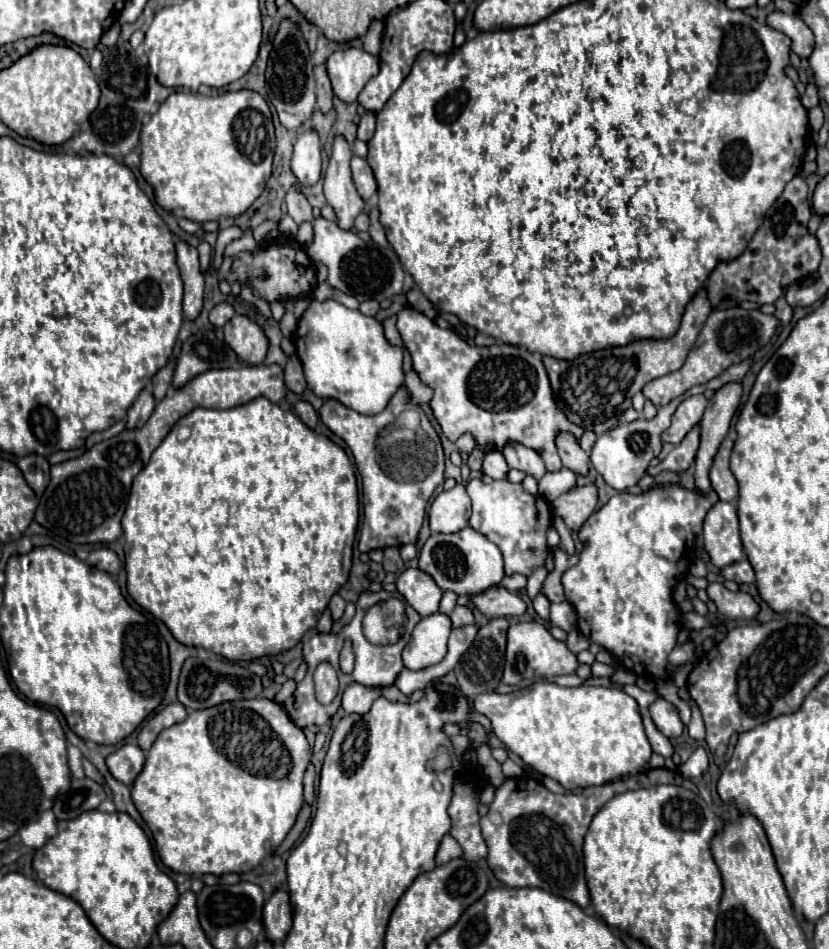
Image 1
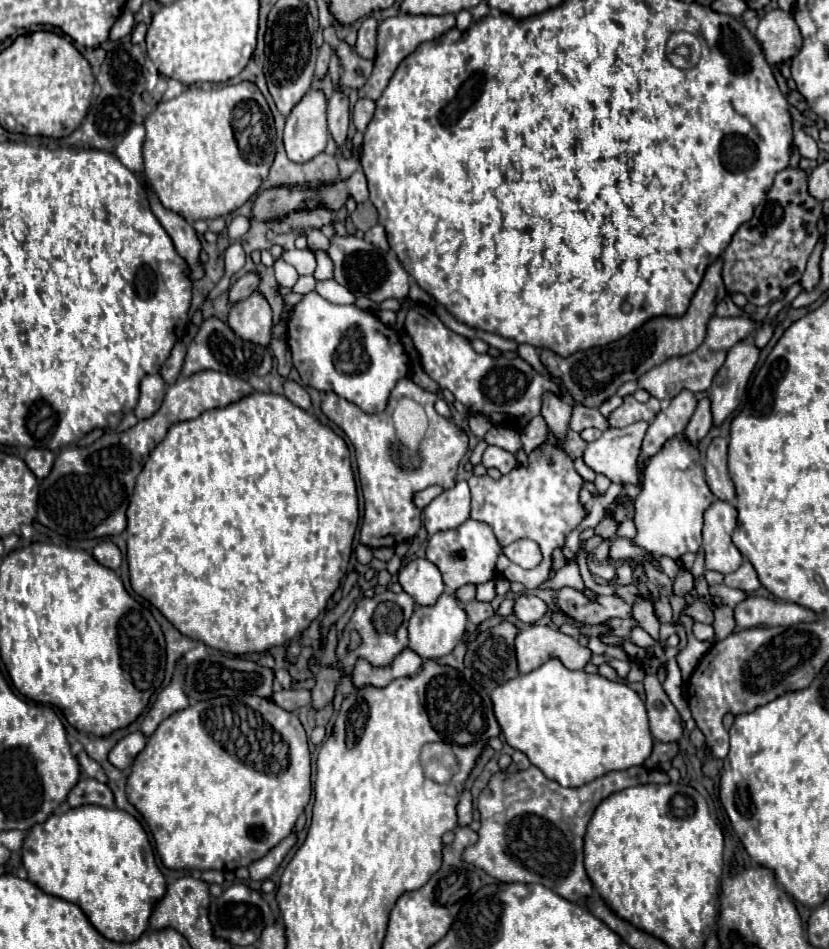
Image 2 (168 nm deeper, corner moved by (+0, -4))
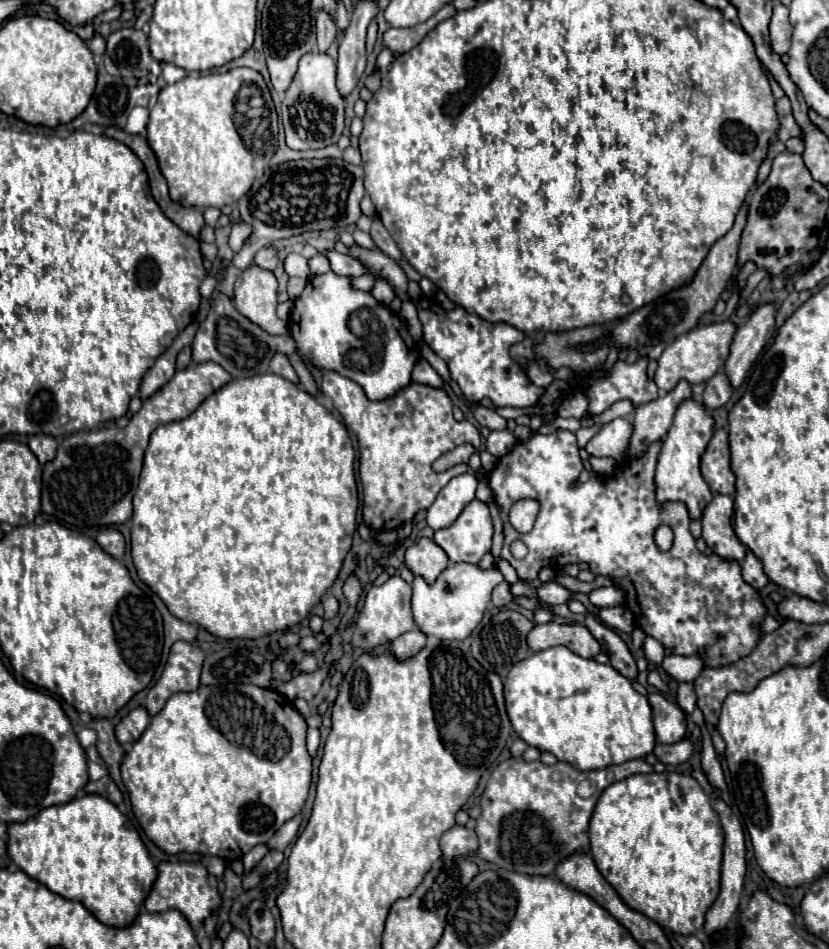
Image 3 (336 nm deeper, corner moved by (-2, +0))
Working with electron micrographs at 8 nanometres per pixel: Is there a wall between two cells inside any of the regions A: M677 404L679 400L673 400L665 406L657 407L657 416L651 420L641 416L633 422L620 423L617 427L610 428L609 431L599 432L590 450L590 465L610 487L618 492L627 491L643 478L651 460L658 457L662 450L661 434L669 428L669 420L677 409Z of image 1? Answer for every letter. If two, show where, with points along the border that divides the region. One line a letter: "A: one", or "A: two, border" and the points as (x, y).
A: one

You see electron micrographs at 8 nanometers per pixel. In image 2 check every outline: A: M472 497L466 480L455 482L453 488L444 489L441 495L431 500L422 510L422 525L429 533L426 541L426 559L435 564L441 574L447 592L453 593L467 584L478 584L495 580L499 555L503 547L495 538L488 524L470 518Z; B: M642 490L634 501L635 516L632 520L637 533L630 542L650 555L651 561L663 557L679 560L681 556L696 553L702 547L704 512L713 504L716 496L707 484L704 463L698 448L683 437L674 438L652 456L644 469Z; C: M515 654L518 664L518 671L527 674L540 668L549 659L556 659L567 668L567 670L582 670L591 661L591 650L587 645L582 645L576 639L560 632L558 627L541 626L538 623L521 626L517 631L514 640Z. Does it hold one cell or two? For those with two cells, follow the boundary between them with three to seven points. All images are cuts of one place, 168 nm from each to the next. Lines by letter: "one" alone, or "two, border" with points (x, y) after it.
A: two, border (469, 517), (457, 527), (437, 531), (429, 537)
B: one
C: one

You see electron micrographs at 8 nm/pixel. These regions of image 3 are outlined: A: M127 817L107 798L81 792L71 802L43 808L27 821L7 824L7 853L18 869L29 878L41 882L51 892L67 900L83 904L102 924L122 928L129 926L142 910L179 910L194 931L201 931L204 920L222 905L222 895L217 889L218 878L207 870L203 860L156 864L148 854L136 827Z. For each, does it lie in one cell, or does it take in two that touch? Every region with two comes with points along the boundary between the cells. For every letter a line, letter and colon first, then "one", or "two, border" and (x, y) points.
A: two, border (157, 864), (155, 866), (155, 879), (141, 904), (143, 909)

